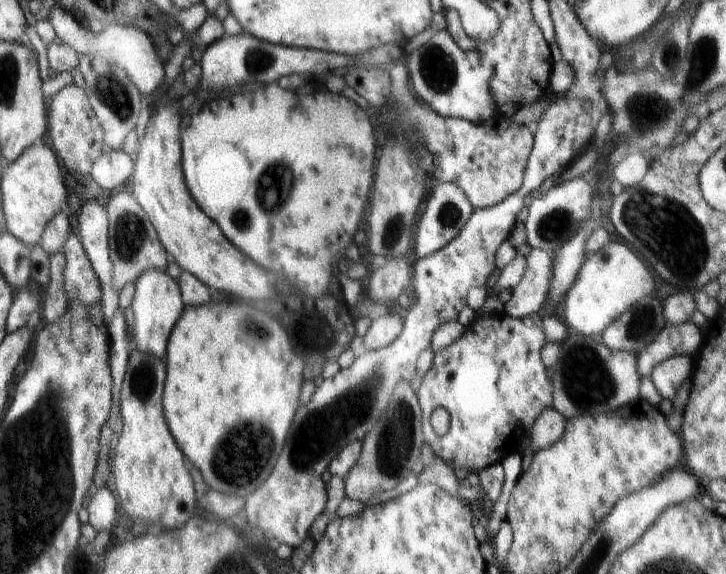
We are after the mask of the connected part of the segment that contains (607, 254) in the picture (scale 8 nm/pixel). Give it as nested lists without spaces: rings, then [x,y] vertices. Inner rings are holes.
[[[614,237],[602,250],[587,254],[577,274],[577,281],[569,289],[562,306],[566,327],[586,336],[603,333],[615,318],[624,314],[641,298],[653,296],[655,291],[656,280],[648,267],[640,261],[632,248]]]

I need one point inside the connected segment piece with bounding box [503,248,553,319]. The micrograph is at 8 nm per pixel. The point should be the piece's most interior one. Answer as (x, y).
(528, 297)

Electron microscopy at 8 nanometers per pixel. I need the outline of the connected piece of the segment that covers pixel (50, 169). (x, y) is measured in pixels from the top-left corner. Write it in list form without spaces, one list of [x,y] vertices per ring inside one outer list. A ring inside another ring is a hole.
[[[38,140],[3,170],[1,191],[7,232],[29,248],[40,244],[47,224],[65,209],[66,190],[56,158],[47,140]]]

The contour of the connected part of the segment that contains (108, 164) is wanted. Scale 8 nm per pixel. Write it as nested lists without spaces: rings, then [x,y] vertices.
[[[110,150],[103,152],[94,161],[89,174],[96,184],[112,193],[119,186],[129,186],[133,173],[134,158],[125,152]]]

